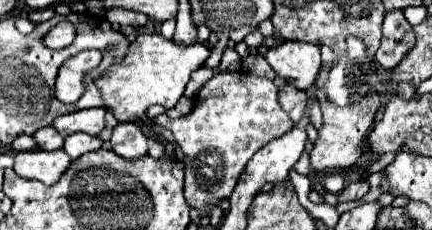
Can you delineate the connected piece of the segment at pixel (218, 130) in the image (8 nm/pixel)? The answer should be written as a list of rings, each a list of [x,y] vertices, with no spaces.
[[[220,72],[210,78],[198,92],[192,112],[180,118],[160,114],[156,124],[168,126],[186,154],[184,198],[190,206],[206,212],[206,204],[218,204],[228,198],[238,184],[246,162],[266,142],[282,136],[294,124],[278,102],[280,88],[268,80],[250,72]]]

